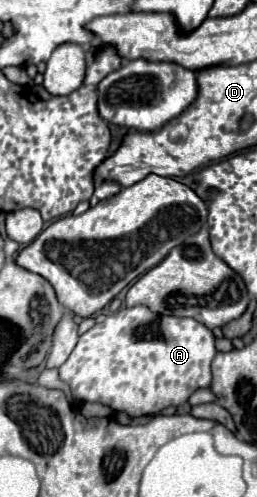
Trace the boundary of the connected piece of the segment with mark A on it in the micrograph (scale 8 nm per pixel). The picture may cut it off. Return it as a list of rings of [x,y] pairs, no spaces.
[[[121,307],[117,313],[105,317],[103,323],[97,323],[93,329],[89,329],[85,335],[79,337],[79,343],[77,347],[73,349],[73,353],[69,355],[69,359],[59,367],[59,377],[71,387],[71,393],[73,397],[81,399],[81,401],[91,401],[91,403],[103,403],[103,405],[109,405],[113,411],[123,411],[127,413],[129,417],[141,417],[141,415],[159,415],[165,407],[171,407],[171,405],[183,405],[189,401],[189,395],[201,387],[211,387],[211,361],[213,357],[217,355],[217,349],[215,349],[215,335],[211,329],[207,329],[203,323],[195,321],[195,319],[189,319],[189,317],[173,317],[173,315],[157,315],[153,311],[149,311],[149,307]]]

